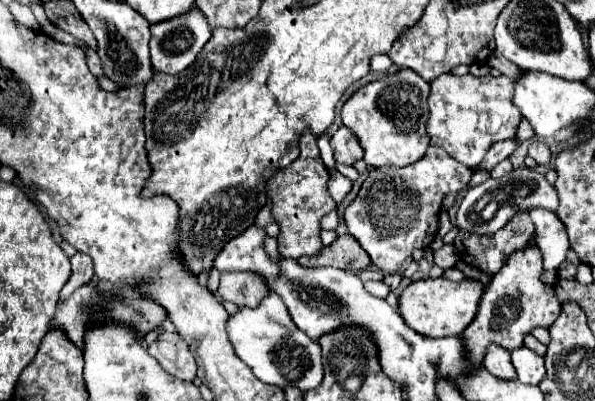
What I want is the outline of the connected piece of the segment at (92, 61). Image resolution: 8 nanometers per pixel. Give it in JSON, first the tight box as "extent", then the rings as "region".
{"extent":[85,48,105,78],"region":[[[89,48],[85,54],[87,54],[87,66],[89,66],[89,70],[91,70],[97,78],[105,78],[105,72],[101,70],[101,60],[97,58],[97,52]]]}

